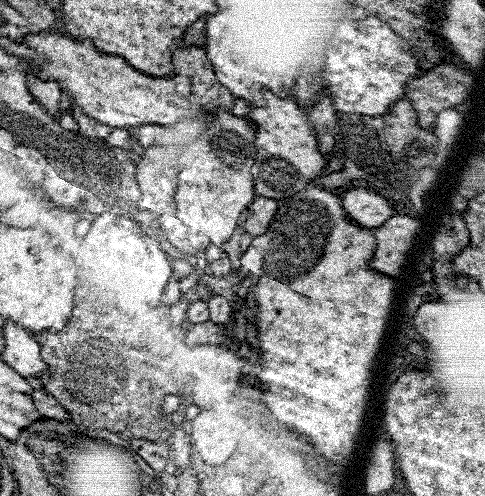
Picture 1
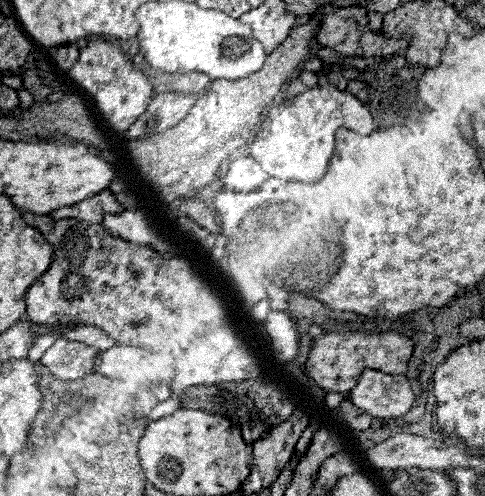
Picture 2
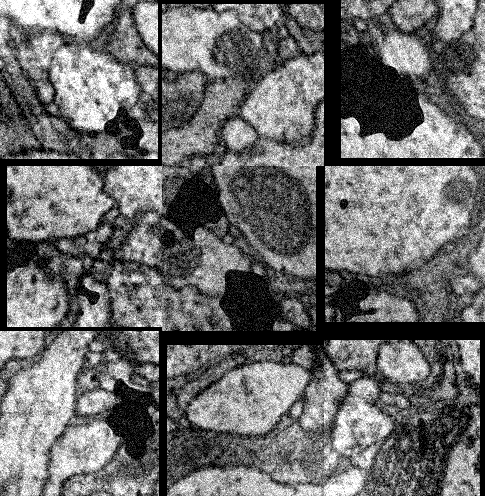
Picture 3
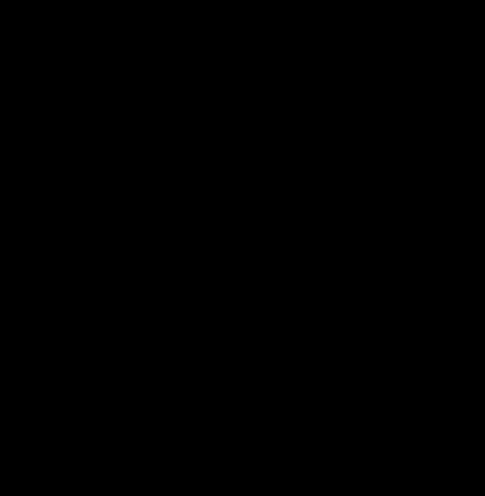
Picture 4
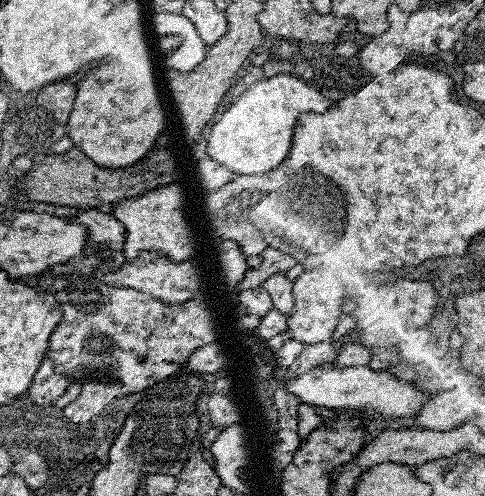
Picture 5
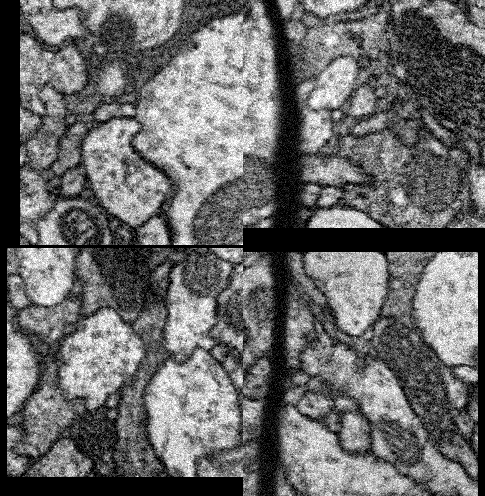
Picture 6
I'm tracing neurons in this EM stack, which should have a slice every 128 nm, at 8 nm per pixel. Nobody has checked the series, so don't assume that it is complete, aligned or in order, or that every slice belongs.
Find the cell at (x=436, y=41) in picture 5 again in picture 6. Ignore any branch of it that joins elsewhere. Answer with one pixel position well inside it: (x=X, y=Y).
(x=53, y=26)

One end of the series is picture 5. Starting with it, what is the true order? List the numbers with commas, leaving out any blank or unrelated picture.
5, 2, 3, 6, 1

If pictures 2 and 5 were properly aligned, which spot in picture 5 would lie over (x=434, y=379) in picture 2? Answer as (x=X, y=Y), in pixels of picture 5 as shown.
(x=451, y=325)

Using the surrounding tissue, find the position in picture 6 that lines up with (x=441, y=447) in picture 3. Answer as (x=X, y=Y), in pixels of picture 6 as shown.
(x=431, y=49)

